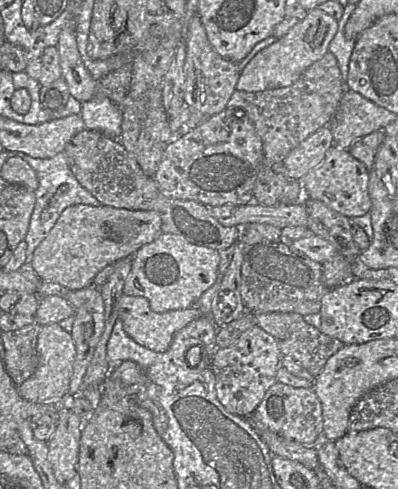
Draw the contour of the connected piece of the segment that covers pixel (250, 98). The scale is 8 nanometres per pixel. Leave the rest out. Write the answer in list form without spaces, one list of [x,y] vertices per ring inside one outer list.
[[[328,51],[309,66],[292,85],[258,92],[236,90],[229,99],[228,108],[243,110],[250,119],[262,140],[263,163],[280,163],[308,136],[329,124],[344,88],[345,82],[337,59]]]

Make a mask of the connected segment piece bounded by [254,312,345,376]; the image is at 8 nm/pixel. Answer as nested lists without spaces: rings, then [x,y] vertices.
[[[271,312],[254,315],[257,324],[276,340],[283,356],[298,362],[307,372],[317,376],[327,360],[345,346],[340,340],[322,333],[317,326],[307,322],[297,313]]]

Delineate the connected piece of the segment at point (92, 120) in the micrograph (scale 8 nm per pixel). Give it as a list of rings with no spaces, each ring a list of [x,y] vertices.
[[[98,96],[82,102],[80,116],[86,129],[119,139],[122,130],[123,112],[119,105],[116,105],[107,97]]]

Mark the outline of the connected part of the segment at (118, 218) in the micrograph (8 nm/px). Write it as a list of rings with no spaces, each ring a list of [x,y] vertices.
[[[73,205],[65,208],[55,225],[38,245],[29,264],[43,282],[57,283],[69,290],[91,285],[95,276],[106,266],[132,256],[145,244],[153,241],[161,232],[162,220],[156,211],[128,210],[110,206]]]

